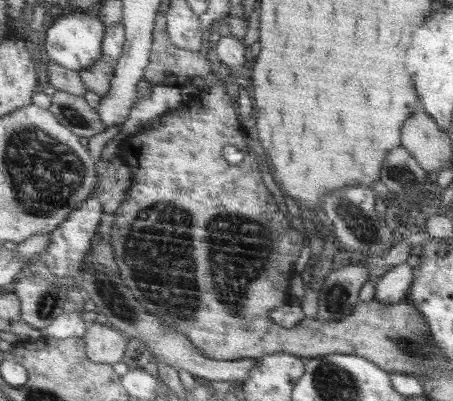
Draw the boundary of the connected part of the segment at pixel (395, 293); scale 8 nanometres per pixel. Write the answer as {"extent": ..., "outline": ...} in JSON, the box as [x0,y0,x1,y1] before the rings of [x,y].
{"extent":[373,262,413,303],"outline":[[[406,262],[392,266],[376,282],[376,293],[373,299],[381,303],[396,303],[404,300],[413,280],[413,267]]]}

